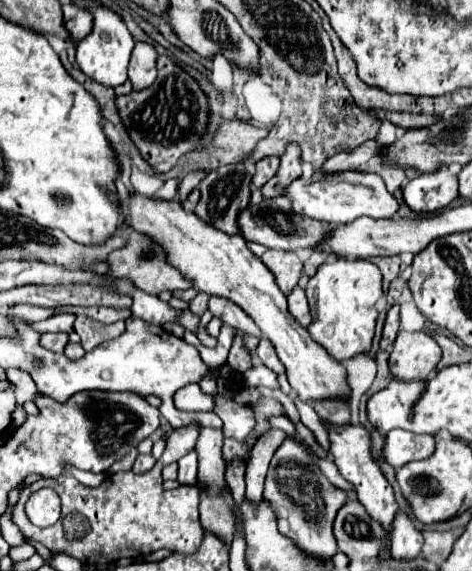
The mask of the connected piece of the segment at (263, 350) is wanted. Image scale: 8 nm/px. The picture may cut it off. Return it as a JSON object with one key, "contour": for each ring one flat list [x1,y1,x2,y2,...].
{"contour":[[263,338,263,340,259,342,259,346,257,346,257,356,259,356,259,360,261,360,267,368,271,368,275,374,283,374,283,372,285,372,283,364,279,362,279,358,277,358,277,354,275,354,273,344,271,344,267,338]]}

